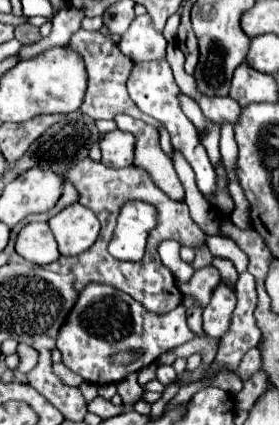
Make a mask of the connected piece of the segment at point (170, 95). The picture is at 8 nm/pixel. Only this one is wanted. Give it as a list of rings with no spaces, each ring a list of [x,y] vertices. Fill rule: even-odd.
[[[155,59],[155,61],[137,61],[133,63],[133,69],[129,73],[129,79],[127,79],[127,89],[129,89],[129,97],[135,101],[135,105],[145,113],[145,115],[151,115],[153,119],[157,119],[161,125],[167,127],[169,135],[171,135],[171,143],[175,149],[179,149],[185,159],[189,161],[189,165],[193,167],[195,171],[195,177],[197,177],[197,187],[203,195],[211,195],[215,191],[215,171],[213,171],[213,165],[211,161],[207,159],[207,151],[205,147],[201,145],[199,137],[197,137],[197,129],[195,125],[183,115],[181,107],[179,107],[179,99],[177,99],[177,93],[179,93],[179,87],[173,79],[173,73],[171,73],[171,67],[167,63],[167,59]]]

